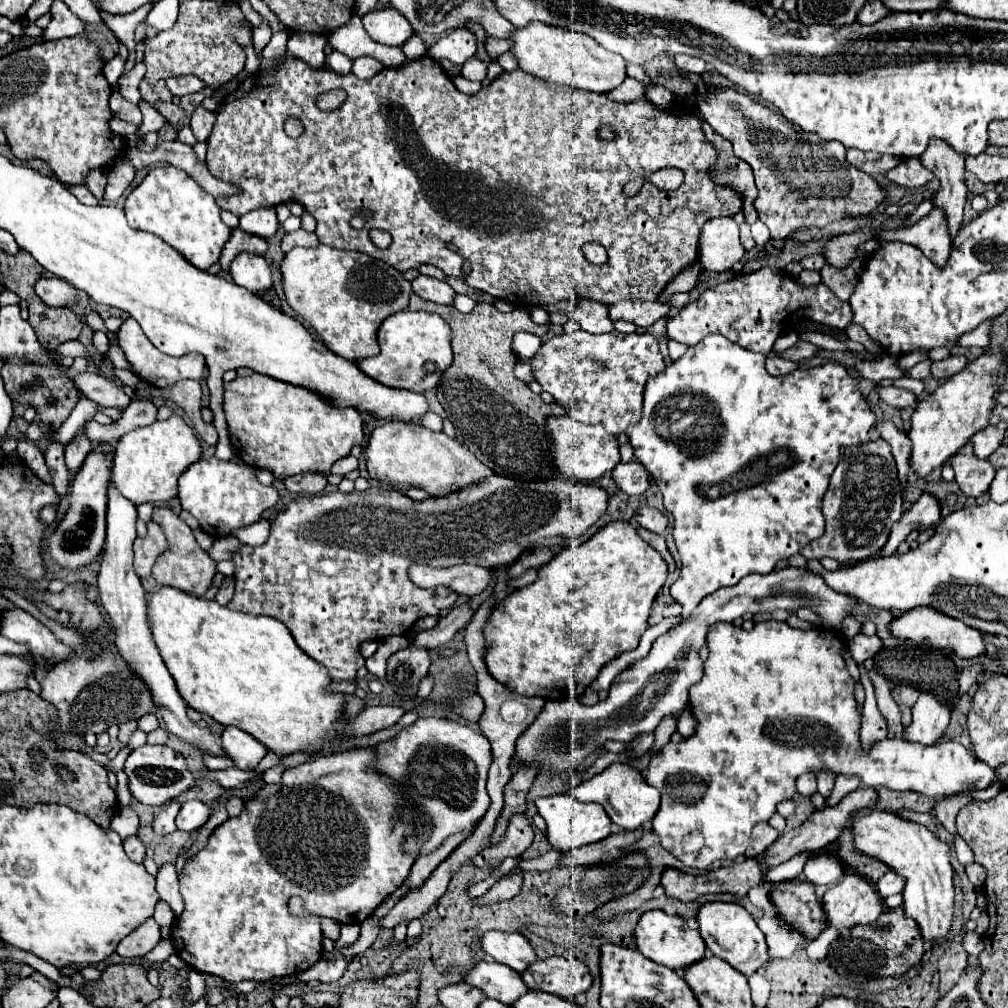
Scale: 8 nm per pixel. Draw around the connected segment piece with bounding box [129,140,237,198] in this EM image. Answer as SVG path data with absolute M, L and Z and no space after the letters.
M175 140L175 142L157 142L153 152L139 152L135 148L129 150L129 160L135 168L147 168L155 162L167 162L183 172L187 172L207 194L219 198L219 196L231 196L233 192L237 192L237 188L233 184L225 184L221 180L217 180L203 162L197 160L195 152L191 146Z

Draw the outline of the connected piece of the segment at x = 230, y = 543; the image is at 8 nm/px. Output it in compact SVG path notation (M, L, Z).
M225 536L225 540L215 540L215 544L207 550L209 556L213 556L217 562L221 560L231 560L233 554L241 548L243 544L235 536Z

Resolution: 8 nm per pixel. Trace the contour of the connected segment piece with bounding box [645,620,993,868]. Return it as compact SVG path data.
M769 620L769 622L759 622L751 632L745 632L743 628L735 628L733 624L717 624L709 630L709 640L707 640L707 648L709 648L709 658L705 660L705 672L703 678L691 686L691 696L689 696L689 704L691 704L691 712L697 714L697 732L679 742L673 744L669 742L657 756L651 756L645 780L655 786L661 792L661 808L657 810L655 818L653 818L653 832L661 838L661 846L671 852L675 858L679 858L683 864L687 864L687 860L691 860L693 868L707 868L715 862L721 860L737 860L739 856L745 856L745 850L749 846L749 838L751 838L751 830L757 822L767 822L775 812L777 812L777 804L783 800L791 800L795 794L795 780L801 774L815 774L819 776L819 772L833 772L835 776L843 774L847 778L857 776L861 778L861 782L865 786L885 786L891 790L911 790L911 792L919 792L925 796L949 796L955 792L965 792L965 790L981 790L987 788L993 780L993 768L989 768L985 762L975 760L959 742L947 740L947 742L937 742L931 746L923 746L923 744L915 744L909 742L905 738L888 739L875 742L871 746L869 752L863 752L861 748L861 740L859 740L859 730L861 730L861 708L855 700L853 694L853 682L851 676L845 668L845 660L841 656L841 648L843 648L843 636L833 632L833 630L823 630L823 628L815 628L815 630L797 630L791 628L787 622L777 622L777 620Z

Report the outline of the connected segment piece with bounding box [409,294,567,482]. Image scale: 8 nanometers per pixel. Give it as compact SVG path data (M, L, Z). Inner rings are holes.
M411 294L409 310L437 312L447 320L447 324L451 324L455 360L439 382L437 398L457 430L457 440L461 440L499 476L523 482L543 482L555 478L557 468L551 456L547 418L565 416L567 412L561 406L545 404L539 394L533 394L531 388L515 376L513 368L519 356L511 348L517 332L543 336L549 326L535 324L529 312L521 308L499 312L493 304L479 302L473 312L463 314L453 306L425 302L417 294Z

